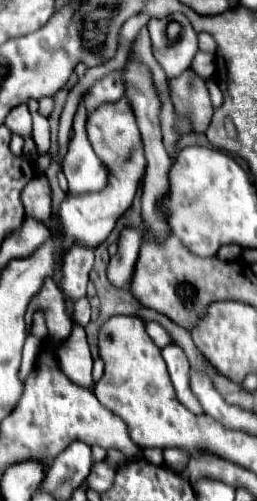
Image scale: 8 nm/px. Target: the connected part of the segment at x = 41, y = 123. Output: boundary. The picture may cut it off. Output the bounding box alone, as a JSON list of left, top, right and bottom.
[27,101,49,153]

